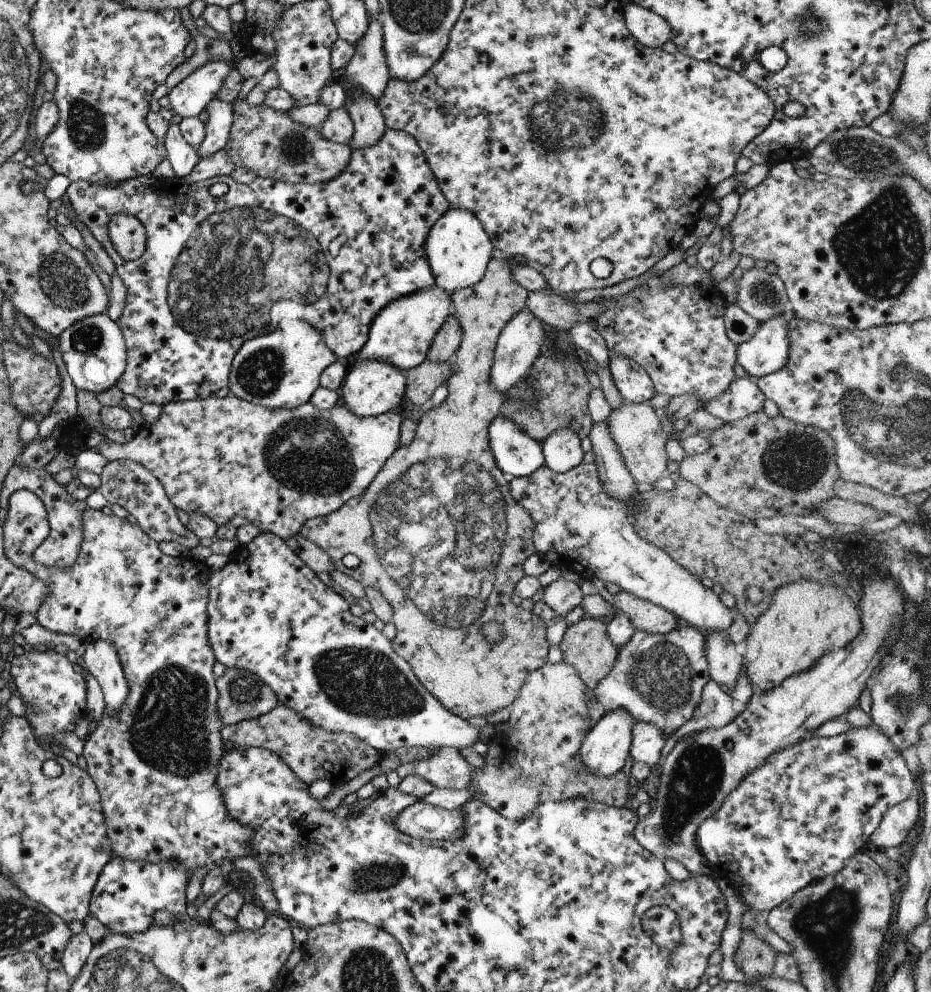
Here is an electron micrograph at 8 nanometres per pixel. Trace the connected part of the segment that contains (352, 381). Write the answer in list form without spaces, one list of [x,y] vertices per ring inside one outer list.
[[[365,359],[352,364],[341,386],[341,400],[346,408],[358,417],[370,417],[389,411],[397,406],[403,398],[406,385],[406,371],[385,361]]]

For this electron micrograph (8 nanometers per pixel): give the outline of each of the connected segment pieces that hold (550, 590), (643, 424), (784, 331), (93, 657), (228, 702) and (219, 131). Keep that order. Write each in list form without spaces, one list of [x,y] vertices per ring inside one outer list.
[[[560,576],[543,589],[541,600],[553,610],[556,616],[565,617],[576,606],[580,606],[582,598],[579,583],[564,580]]]
[[[624,402],[620,407],[612,409],[606,423],[611,438],[635,482],[653,484],[658,478],[667,475],[669,456],[665,453],[664,446],[669,434],[663,432],[659,416],[649,404]]]
[[[782,314],[759,323],[759,328],[752,334],[746,343],[736,346],[736,362],[747,372],[751,379],[778,371],[785,366],[788,355],[788,327]]]
[[[106,640],[87,641],[82,656],[85,670],[98,682],[105,712],[115,718],[116,710],[127,696],[128,688],[115,647]]]
[[[226,668],[214,683],[218,692],[217,712],[223,725],[232,725],[245,719],[258,717],[270,711],[278,703],[275,693],[250,670]]]
[[[213,97],[204,108],[207,123],[204,124],[204,137],[196,149],[199,158],[213,154],[224,148],[232,123],[232,104]]]

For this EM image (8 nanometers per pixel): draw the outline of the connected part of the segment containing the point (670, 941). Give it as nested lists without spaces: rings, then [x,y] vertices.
[[[668,906],[648,908],[641,916],[641,928],[662,949],[672,951],[681,938],[677,915]]]

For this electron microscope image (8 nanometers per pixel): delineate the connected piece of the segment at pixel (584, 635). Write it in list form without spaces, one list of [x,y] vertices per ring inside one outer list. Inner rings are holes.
[[[585,617],[575,624],[567,626],[562,640],[558,644],[562,661],[575,669],[579,678],[589,690],[593,690],[596,684],[611,670],[618,654],[605,633],[605,625],[598,619]]]

